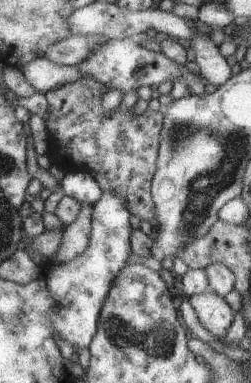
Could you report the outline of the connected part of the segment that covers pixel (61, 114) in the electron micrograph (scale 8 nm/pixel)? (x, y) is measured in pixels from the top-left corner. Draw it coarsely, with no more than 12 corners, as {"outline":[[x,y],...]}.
{"outline":[[82,76],[44,94],[47,155],[155,216],[163,115],[103,109]]}

